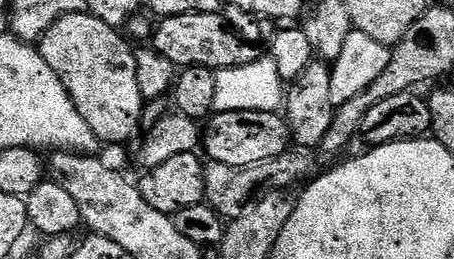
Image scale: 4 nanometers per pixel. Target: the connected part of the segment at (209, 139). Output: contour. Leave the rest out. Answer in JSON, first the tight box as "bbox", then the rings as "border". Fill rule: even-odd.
{"bbox":[204,110,292,166],"border":[[[232,110],[231,112],[215,111],[209,117],[210,129],[204,132],[204,152],[213,163],[224,166],[256,166],[256,162],[268,162],[280,154],[291,151],[292,137],[285,115],[264,110]]]}

